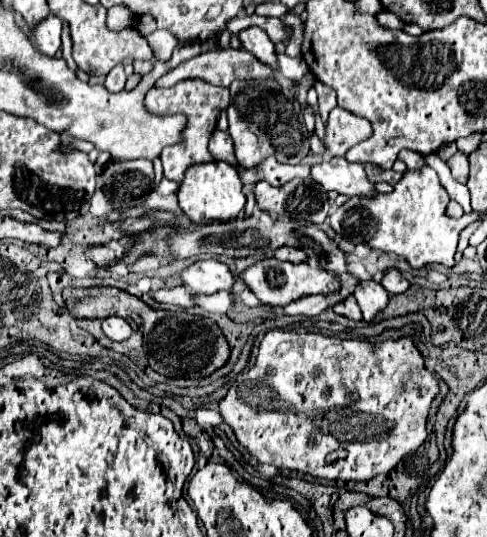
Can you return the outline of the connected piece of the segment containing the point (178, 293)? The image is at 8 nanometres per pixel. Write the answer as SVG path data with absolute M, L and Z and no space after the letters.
M175 286L175 288L157 290L157 292L153 294L153 298L159 300L159 302L169 302L169 304L181 306L181 308L191 308L191 306L193 306L193 298L191 298L191 294L187 292L185 286Z

